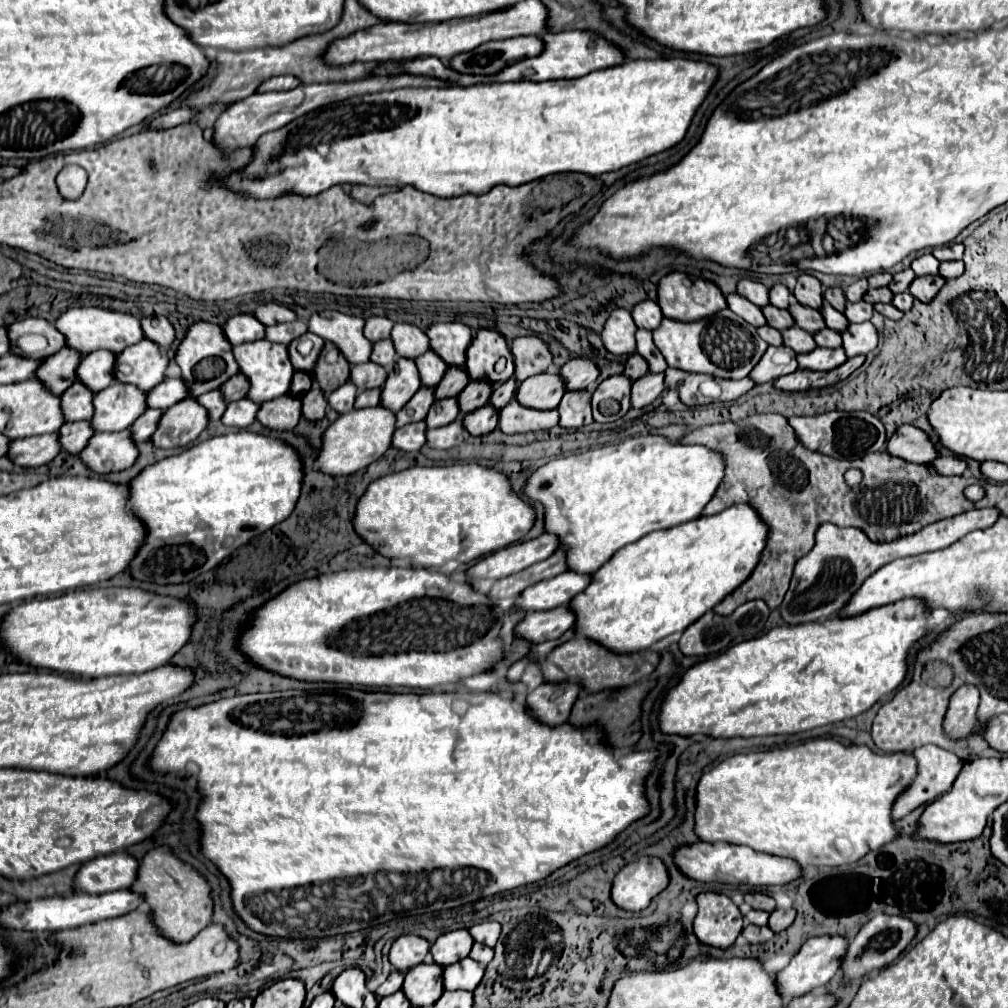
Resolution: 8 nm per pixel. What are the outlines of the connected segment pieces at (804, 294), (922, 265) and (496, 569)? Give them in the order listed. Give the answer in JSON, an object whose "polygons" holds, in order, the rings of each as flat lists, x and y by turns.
{"polygons":[[[810,274,798,276,798,282,796,282,796,288,792,290,792,294,800,304,804,304,808,308,814,308,814,310,818,310,824,302,820,282]],[[922,254,912,262,912,270,916,276,926,276,926,274,938,274,940,262,932,254]],[[542,534,528,542,520,542,520,544,502,548,494,554,482,558,474,566,470,566,468,582,474,582,476,578,500,580,504,576,516,574,536,562,546,560,548,556,552,556,556,552,556,548,558,548,558,538,550,536,550,534]]]}

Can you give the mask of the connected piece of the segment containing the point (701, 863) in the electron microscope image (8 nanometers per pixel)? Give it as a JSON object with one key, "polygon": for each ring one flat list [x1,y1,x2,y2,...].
{"polygon":[[694,842,682,844,672,854,676,868,698,882,724,882,724,884,750,884,750,886,782,886,802,876,798,862,784,856,770,856,754,852,746,846,734,846,728,842]]}

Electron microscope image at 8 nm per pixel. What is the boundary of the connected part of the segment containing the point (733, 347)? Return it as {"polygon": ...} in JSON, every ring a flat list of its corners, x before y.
{"polygon":[[728,308,716,316,690,324,664,318,660,328,654,330,654,344,670,368,728,380,746,378,768,348,768,344,756,334,756,328,750,328,750,324,746,324,740,316,734,316]]}

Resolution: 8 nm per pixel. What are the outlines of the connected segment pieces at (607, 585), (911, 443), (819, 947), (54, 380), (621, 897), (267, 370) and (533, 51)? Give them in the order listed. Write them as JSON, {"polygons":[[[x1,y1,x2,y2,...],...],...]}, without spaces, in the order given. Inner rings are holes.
{"polygons":[[[738,504,738,508,726,508,718,516,702,516,698,520,690,520,686,524,678,524,678,528,670,528,670,532,652,532,650,536,644,536,642,540,636,540,634,544,628,544,626,548,620,548,610,560,606,560,606,564,602,564,602,568,598,568,592,574,590,584,582,592,578,592,574,596,574,600,568,602,570,610,576,616,574,634,576,636,584,636,588,640,594,640,596,644,604,646,606,650,610,650,614,654,616,652,624,652,624,654,642,652,642,650,650,648,652,644,656,644,658,640,662,640,662,638,666,638,666,636,670,636,674,632,684,632,684,628,688,628,702,614,712,610,714,604,718,604,726,594,730,594,734,588,738,588,738,584,742,584,742,580,746,580,746,576,750,576,750,570,754,570,754,564,758,564,758,556,762,554,764,546,766,546,766,524,760,524,758,514,754,512,754,508,750,508,750,504]],[[902,424,886,442,886,452,890,456,916,462,916,464,928,464,930,460,938,458,938,452,934,444,928,440,928,436,918,430,912,424]],[[818,936,818,938,808,938,800,950,792,956,792,960,788,962,786,968,782,968,776,974,776,988,778,994,782,998,796,998,796,996,804,996,824,984,828,984,828,980,838,972,840,968,840,958,842,952,846,950,846,940,842,940,840,936]],[[64,346,54,356,48,356,46,360,42,360,34,376,50,392,60,396,66,388,70,388,76,382,74,368,78,366,78,360,82,360,82,356,78,356,78,352,70,352,70,348]],[[642,856,620,868,612,882,612,902,631,912,646,909,654,896,668,886,668,872,662,860]],[[256,340,250,344,242,344,234,348,234,358,240,366,240,372,250,380,248,396,256,404,264,404,268,400,274,400,278,396,284,396,290,392,290,380,294,376,294,368,288,358,288,348,284,344,274,344,268,340]],[[516,36,486,42,470,52,454,54,448,60,448,66,460,74,496,74,518,60,538,56,542,48,544,42,538,36]]]}

